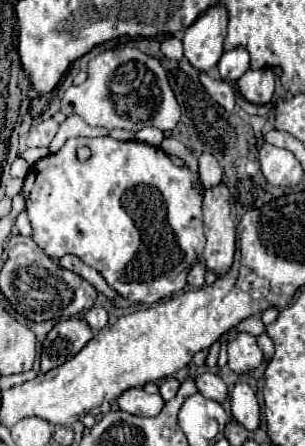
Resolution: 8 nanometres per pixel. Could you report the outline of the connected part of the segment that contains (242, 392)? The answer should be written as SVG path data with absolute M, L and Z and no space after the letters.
M238 381L234 389L230 389L230 411L238 423L246 429L256 429L260 423L260 405L256 401L254 391L248 383Z

